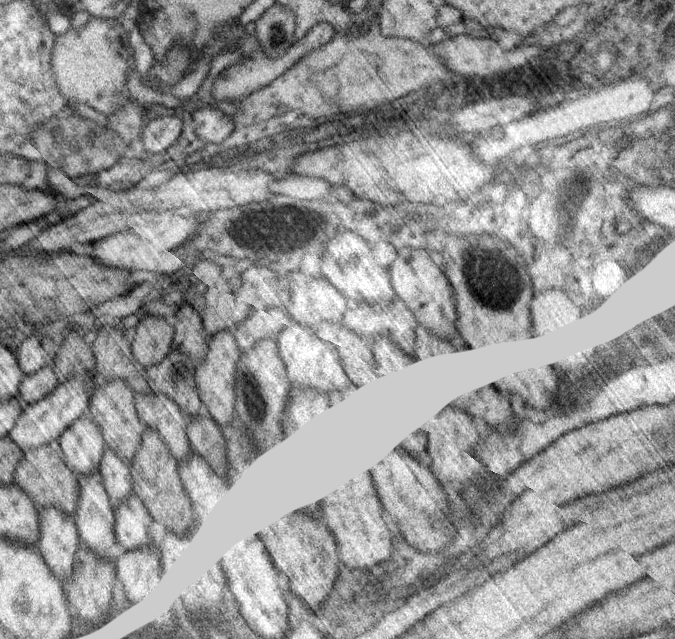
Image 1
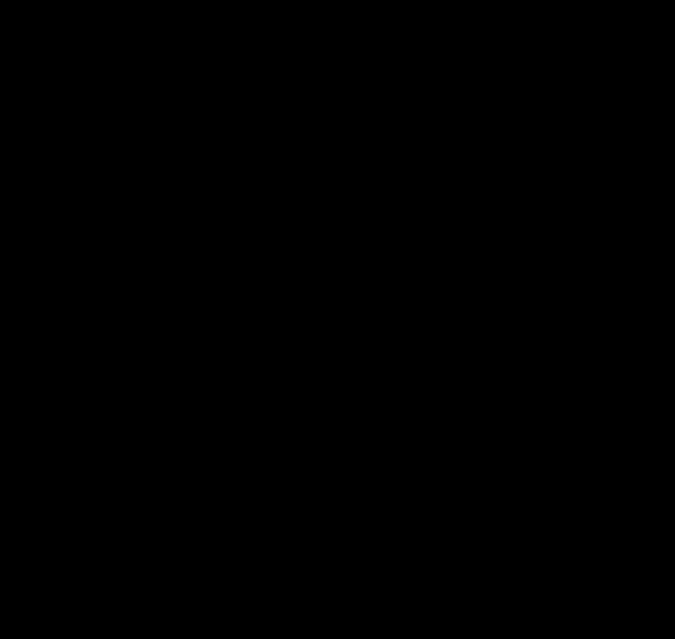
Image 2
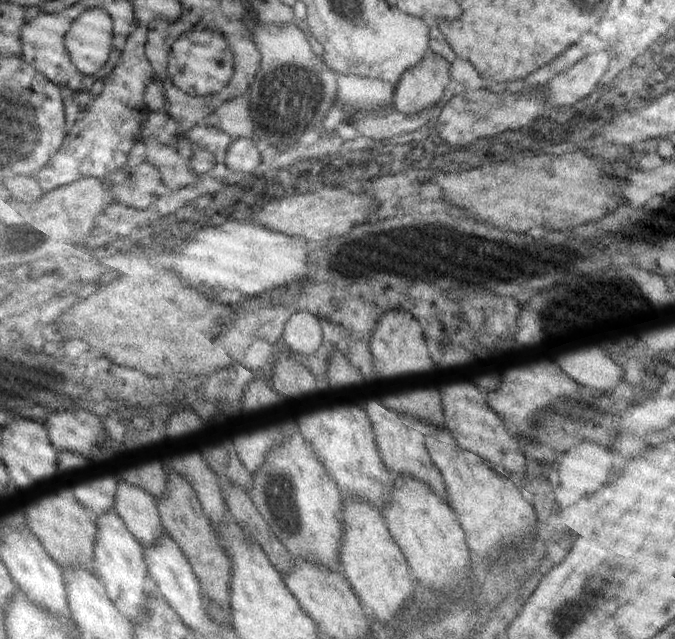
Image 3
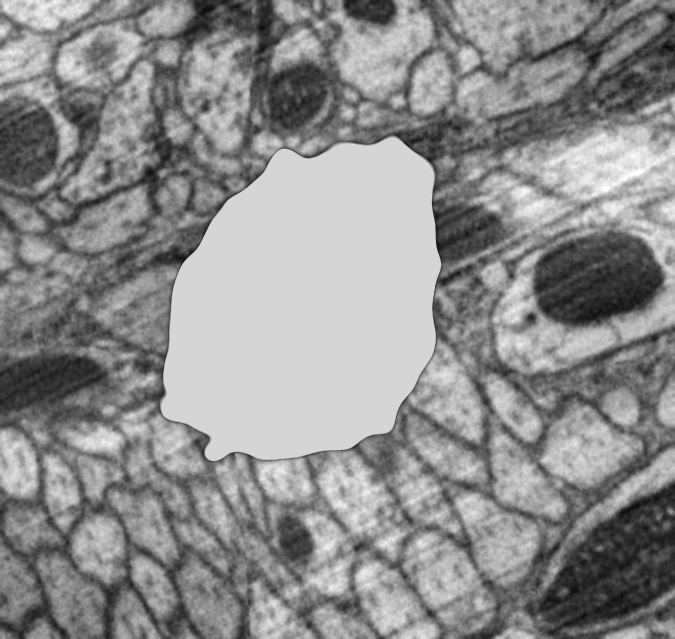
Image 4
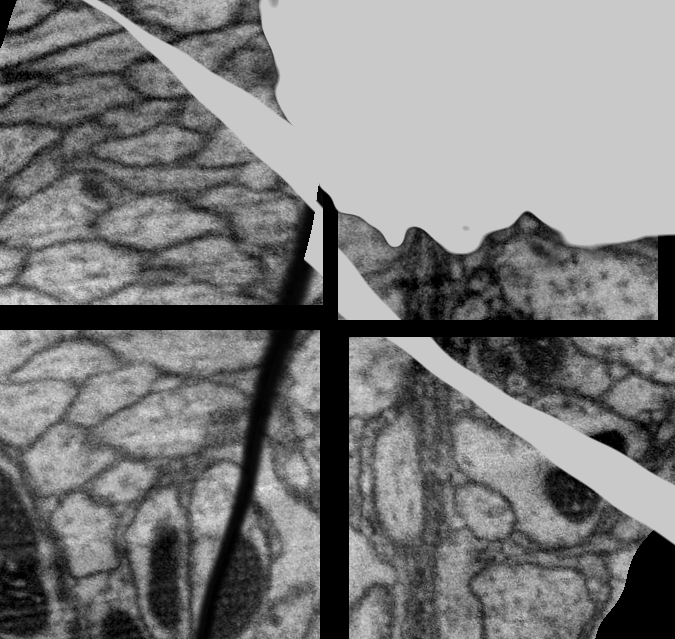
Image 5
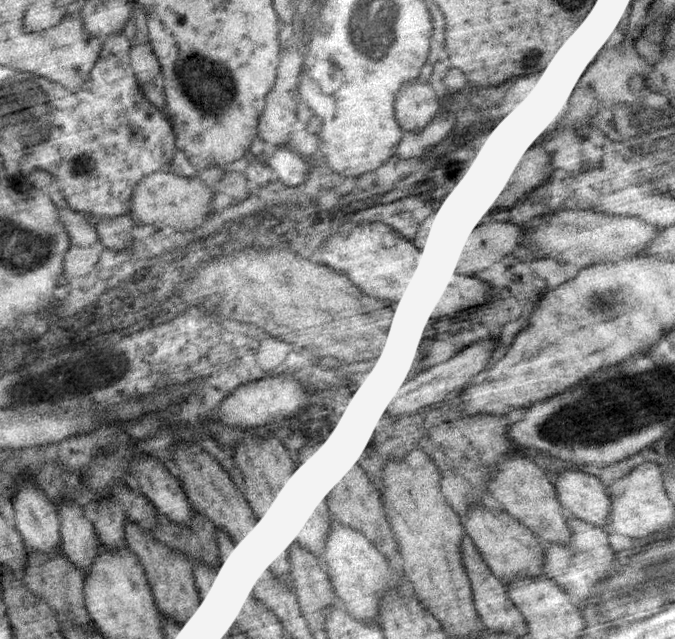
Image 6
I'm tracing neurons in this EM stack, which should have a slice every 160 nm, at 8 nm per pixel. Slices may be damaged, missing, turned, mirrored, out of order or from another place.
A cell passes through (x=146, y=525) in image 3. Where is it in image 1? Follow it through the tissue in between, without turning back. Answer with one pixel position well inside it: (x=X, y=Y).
(x=116, y=475)

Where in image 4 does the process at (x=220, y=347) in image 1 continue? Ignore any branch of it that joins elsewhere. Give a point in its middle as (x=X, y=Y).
(x=279, y=465)

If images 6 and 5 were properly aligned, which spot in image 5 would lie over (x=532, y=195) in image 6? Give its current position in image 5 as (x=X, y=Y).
(x=382, y=561)

